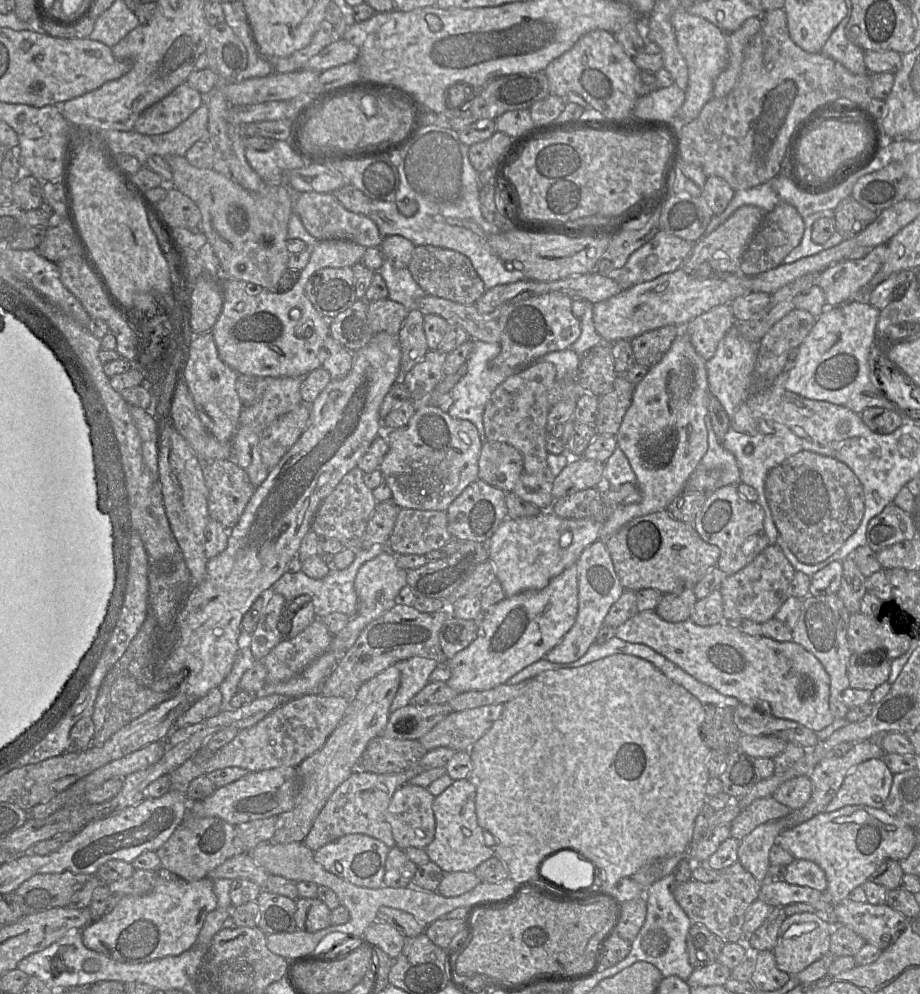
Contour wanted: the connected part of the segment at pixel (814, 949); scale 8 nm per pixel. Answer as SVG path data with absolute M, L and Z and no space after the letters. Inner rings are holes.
M797 913L788 916L782 923L778 932L777 942L773 954L777 968L794 976L830 953L830 934L834 926L816 913Z

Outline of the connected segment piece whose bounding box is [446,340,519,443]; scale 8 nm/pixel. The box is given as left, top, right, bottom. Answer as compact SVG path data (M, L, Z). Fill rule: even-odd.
M473 340L473 350L466 361L467 372L450 391L452 405L446 413L452 418L471 422L477 428L482 443L485 442L483 412L487 401L498 385L519 370L508 366L493 366L493 359L500 351L499 343Z

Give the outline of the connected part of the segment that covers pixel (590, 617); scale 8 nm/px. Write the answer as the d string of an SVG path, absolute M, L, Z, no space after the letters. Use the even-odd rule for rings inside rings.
M596 541L588 546L578 559L576 563L578 575L578 613L576 621L562 640L543 659L553 663L570 663L580 659L595 643L610 607L625 591L615 572L605 544L603 541Z

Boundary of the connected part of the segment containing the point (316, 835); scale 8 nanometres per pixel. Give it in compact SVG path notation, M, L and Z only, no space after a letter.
M438 747L428 751L411 769L393 774L375 774L361 771L340 784L327 800L315 819L303 843L313 852L322 846L348 834L365 834L383 842L390 849L396 846L391 827L385 815L394 793L415 776L428 770L445 767L457 751L448 747Z

